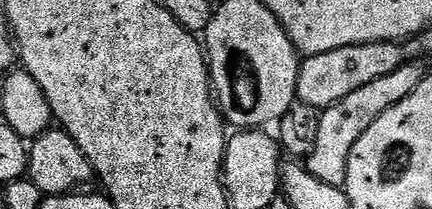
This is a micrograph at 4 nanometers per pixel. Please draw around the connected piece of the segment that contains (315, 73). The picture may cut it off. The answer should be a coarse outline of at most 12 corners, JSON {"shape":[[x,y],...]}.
{"shape":[[405,45],[342,46],[301,63],[297,101],[334,106],[406,63]]}

